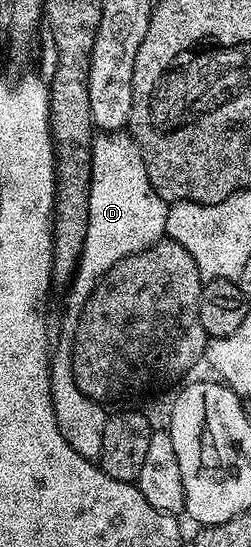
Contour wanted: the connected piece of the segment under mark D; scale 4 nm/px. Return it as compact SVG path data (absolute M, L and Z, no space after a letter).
M127 131L100 132L93 135L86 238L76 271L72 273L67 285L68 297L64 304L68 309L64 312L64 329L60 332L60 341L57 344L55 341L48 366L50 394L54 402L54 418L58 418L58 430L62 430L62 438L66 438L66 442L70 442L70 446L82 458L93 462L100 459L106 411L104 412L105 405L101 401L91 400L89 396L82 394L82 390L78 390L78 382L74 382L72 337L76 322L96 285L117 262L136 252L146 251L162 239L168 209L166 201L158 195L154 186L150 186L142 154Z

